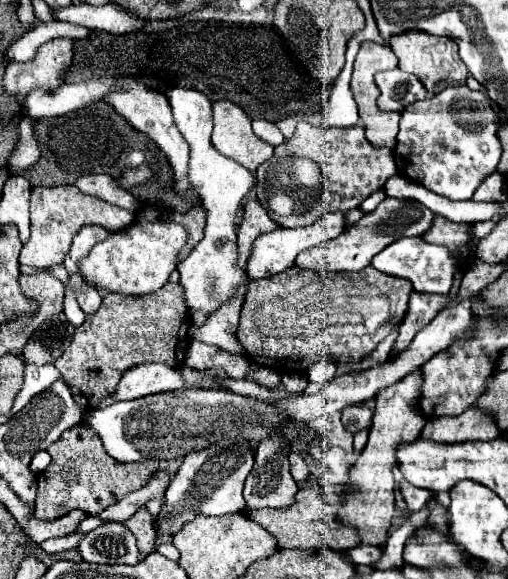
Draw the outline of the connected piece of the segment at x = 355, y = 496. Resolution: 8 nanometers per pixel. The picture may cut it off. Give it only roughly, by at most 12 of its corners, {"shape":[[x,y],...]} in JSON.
{"shape":[[421,369],[375,397],[367,447],[337,521],[383,545],[395,515],[395,451],[427,423]]}

